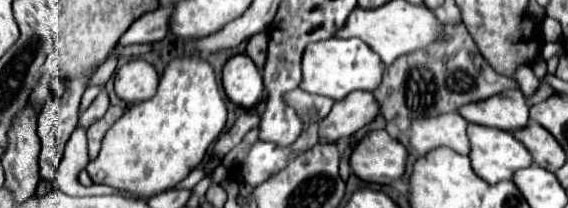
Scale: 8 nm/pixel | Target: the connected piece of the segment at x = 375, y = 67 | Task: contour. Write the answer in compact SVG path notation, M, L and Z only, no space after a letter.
M325 39L317 41L309 47L305 47L305 53L301 57L301 89L313 95L325 95L335 101L341 101L351 91L375 91L375 87L381 83L383 75L383 63L361 39Z

